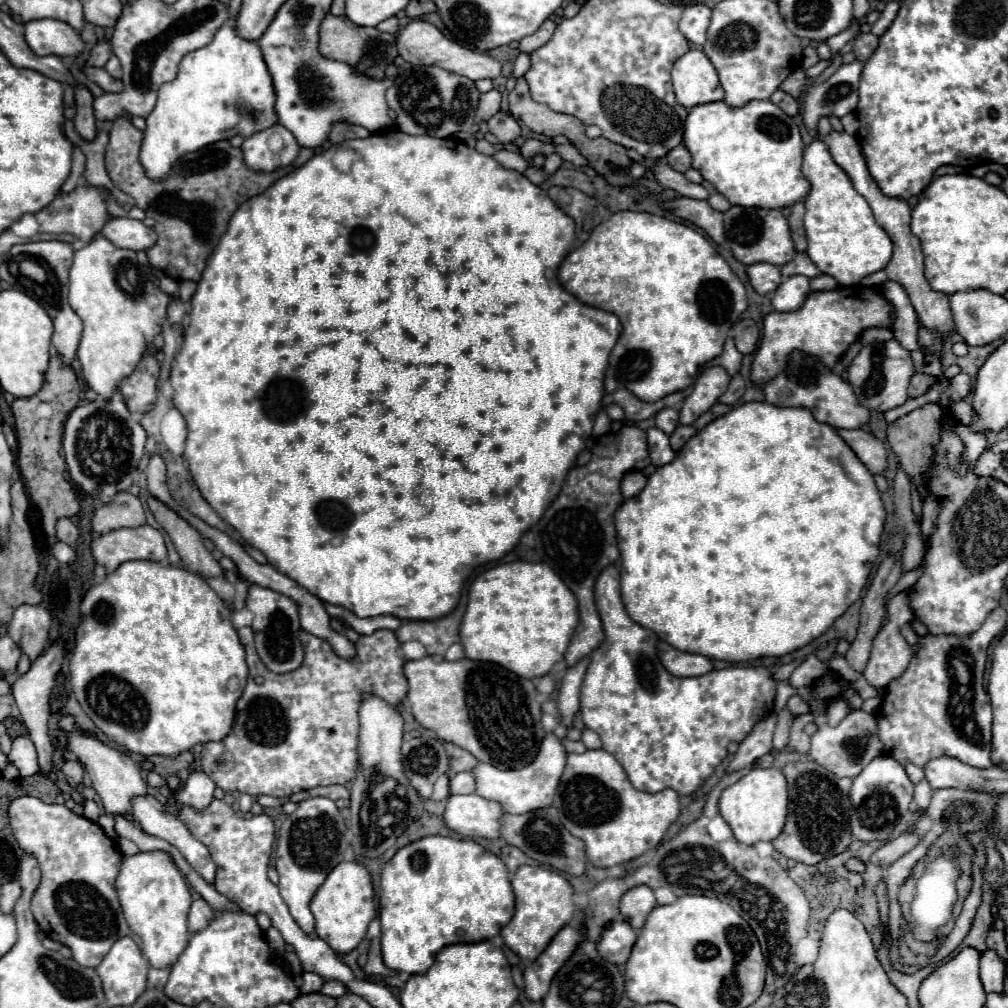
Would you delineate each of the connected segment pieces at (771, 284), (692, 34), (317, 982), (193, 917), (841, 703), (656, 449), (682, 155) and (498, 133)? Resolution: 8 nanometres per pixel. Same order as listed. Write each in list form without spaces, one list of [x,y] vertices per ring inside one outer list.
[[[770,263],[750,265],[748,267],[748,277],[750,277],[750,283],[752,283],[754,291],[760,293],[760,295],[772,293],[782,283],[780,269],[776,265],[770,265]]]
[[[704,3],[688,5],[680,19],[682,35],[694,45],[702,45],[706,39],[706,29],[710,25],[710,17],[712,17],[712,9],[708,5],[704,5]]]
[[[304,973],[304,975],[302,975],[302,987],[300,987],[300,991],[302,991],[302,993],[320,991],[322,983],[324,983],[324,981],[320,979],[320,975],[316,975],[316,973]]]
[[[204,899],[194,901],[190,915],[188,915],[188,933],[192,935],[192,933],[200,931],[200,927],[204,927],[204,923],[208,923],[208,915],[212,915],[212,907]]]
[[[834,699],[828,705],[828,721],[832,725],[838,725],[846,715],[848,715],[848,711],[846,711],[846,701],[844,699]]]
[[[658,427],[648,429],[648,447],[650,447],[652,465],[656,467],[666,465],[676,457],[676,451],[670,447],[670,437]]]
[[[684,145],[680,147],[674,147],[668,155],[666,155],[666,161],[672,169],[680,171],[680,173],[686,173],[690,169],[690,163],[692,163],[692,157],[688,155],[688,149]]]
[[[500,111],[500,113],[496,113],[492,119],[488,119],[488,129],[490,129],[490,133],[492,133],[502,145],[514,143],[514,141],[522,135],[520,123],[518,123],[512,115],[508,115],[508,113],[504,113],[504,111]]]

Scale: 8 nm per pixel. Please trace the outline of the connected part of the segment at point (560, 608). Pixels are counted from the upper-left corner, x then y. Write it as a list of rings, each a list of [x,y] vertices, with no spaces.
[[[502,563],[480,573],[472,583],[468,607],[460,623],[460,643],[466,657],[472,661],[498,663],[520,677],[534,679],[546,675],[558,663],[558,659],[564,659],[564,651],[572,639],[576,623],[576,597],[572,591],[568,591],[568,587],[564,587],[564,581],[546,563]]]

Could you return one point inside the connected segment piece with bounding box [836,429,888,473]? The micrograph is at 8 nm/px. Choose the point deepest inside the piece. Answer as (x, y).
(868, 449)

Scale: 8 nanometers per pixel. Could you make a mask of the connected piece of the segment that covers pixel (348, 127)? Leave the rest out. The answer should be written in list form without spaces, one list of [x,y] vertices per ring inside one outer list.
[[[338,121],[332,125],[332,131],[328,135],[330,143],[332,145],[338,145],[342,141],[348,141],[348,139],[362,139],[362,137],[368,137],[370,131],[360,127],[360,125],[354,125],[354,123],[346,123],[346,121]]]

